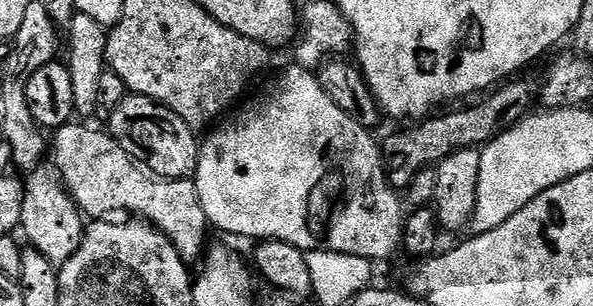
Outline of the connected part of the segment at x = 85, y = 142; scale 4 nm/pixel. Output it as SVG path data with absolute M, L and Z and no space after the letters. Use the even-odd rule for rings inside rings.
M80 122L68 123L65 127L56 128L54 139L51 139L51 159L58 167L63 186L73 196L74 203L90 220L101 221L106 217L113 217L116 211L130 211L130 216L140 217L148 221L158 231L172 241L175 249L182 259L192 261L200 260L206 254L207 242L205 234L211 231L209 218L203 213L203 205L199 201L196 182L187 179L159 179L156 175L145 170L137 160L133 159L121 148L108 130L96 131L93 127L80 127Z

